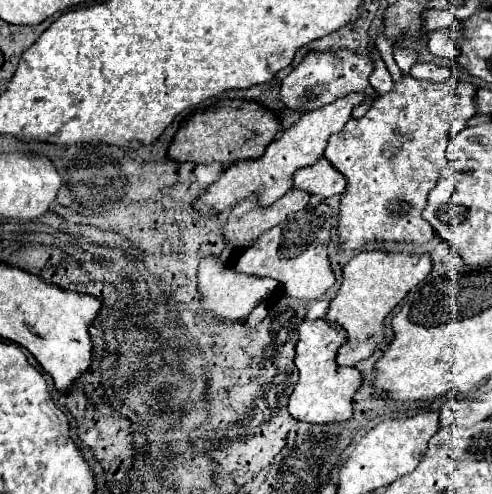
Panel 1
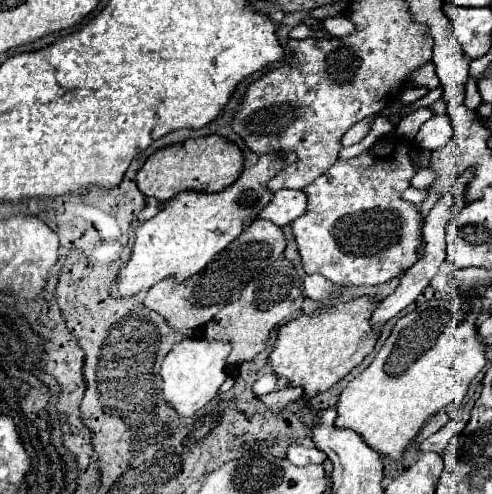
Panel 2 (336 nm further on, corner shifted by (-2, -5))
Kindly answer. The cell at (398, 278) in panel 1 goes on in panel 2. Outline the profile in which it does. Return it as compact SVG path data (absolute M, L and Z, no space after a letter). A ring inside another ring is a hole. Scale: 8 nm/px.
M360 296L340 306L330 306L320 314L300 314L278 330L278 340L268 364L278 376L284 376L288 384L302 386L306 398L330 390L374 350L378 340L374 326L370 326L374 306L378 306L378 298Z

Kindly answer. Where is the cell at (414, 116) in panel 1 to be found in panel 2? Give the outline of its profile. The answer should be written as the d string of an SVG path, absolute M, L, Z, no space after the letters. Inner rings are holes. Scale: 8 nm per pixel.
M386 138L384 142L370 146L360 156L350 160L338 158L330 170L304 188L308 194L308 212L296 218L292 226L306 274L322 274L340 286L374 286L404 274L414 262L418 262L420 248L424 244L424 216L416 204L402 200L402 190L412 186L410 180L418 172L414 158L410 158L412 152L418 152L418 146L412 140Z

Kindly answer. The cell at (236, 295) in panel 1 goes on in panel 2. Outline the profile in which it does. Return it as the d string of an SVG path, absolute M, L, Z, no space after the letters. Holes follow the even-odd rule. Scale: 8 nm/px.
M184 336L162 362L160 376L164 380L164 400L176 408L182 416L192 416L200 408L204 408L220 390L226 380L226 358L230 356L230 342L208 340L206 336Z

